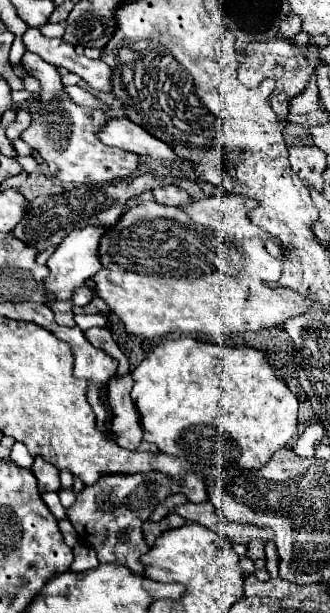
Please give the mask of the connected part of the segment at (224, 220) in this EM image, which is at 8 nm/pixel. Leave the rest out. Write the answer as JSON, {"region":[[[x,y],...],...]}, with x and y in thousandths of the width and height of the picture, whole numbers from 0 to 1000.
{"region":[[[673,318],[673,321],[618,321],[618,325],[582,325],[564,331],[564,338],[545,338],[588,364],[679,377],[697,387],[715,390],[764,390],[788,387],[800,396],[824,390],[818,380],[776,370],[752,344],[776,338],[770,325],[733,325],[727,318]]]}

